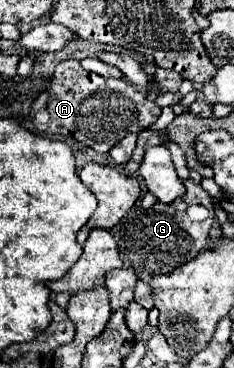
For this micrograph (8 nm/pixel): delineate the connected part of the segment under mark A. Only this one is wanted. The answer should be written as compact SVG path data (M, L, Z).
M71 58L59 62L53 72L53 84L33 102L35 128L49 136L71 136L77 142L107 154L129 132L139 132L157 122L161 108L145 98L145 92L135 90L127 80L103 78L81 68L81 62Z

